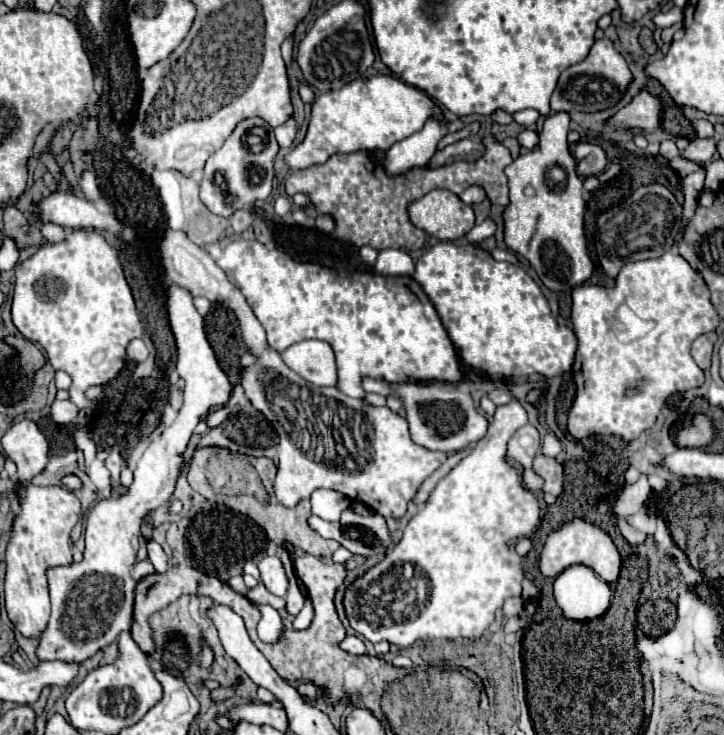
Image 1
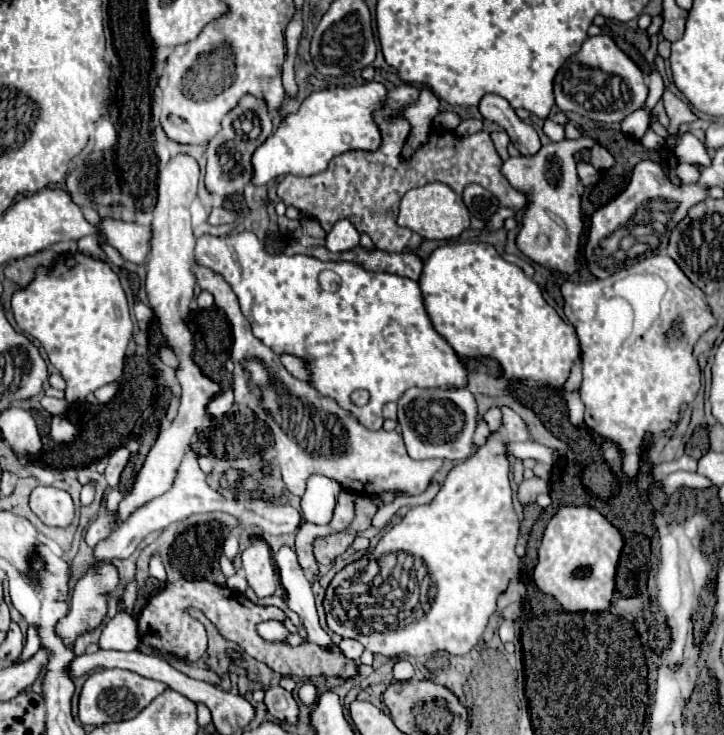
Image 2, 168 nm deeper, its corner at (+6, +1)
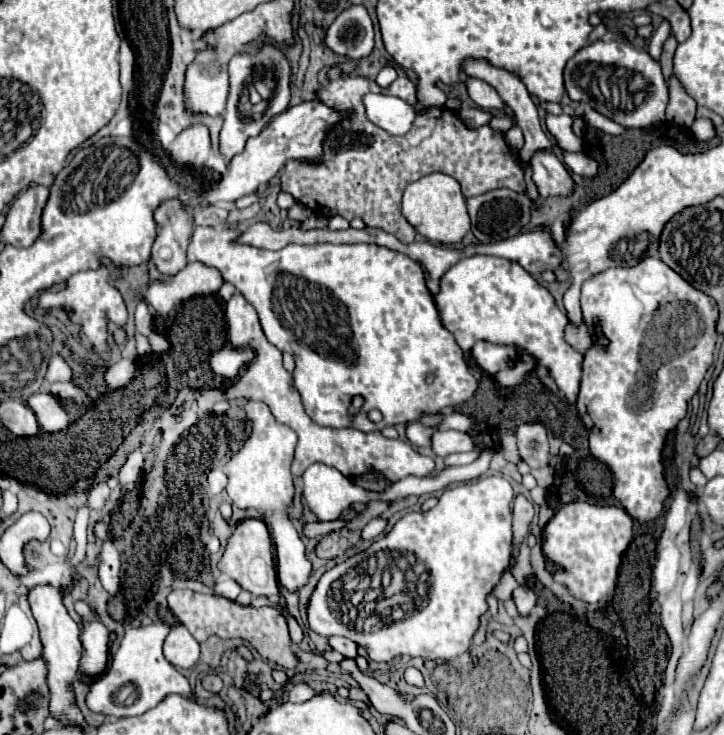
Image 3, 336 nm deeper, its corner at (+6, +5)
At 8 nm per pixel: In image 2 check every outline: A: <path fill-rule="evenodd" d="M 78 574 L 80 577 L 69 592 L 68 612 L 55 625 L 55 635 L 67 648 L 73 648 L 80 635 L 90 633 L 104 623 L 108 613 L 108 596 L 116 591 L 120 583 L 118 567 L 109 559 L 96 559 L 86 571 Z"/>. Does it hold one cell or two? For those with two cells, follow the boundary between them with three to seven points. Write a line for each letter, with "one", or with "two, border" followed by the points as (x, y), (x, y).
A: one

